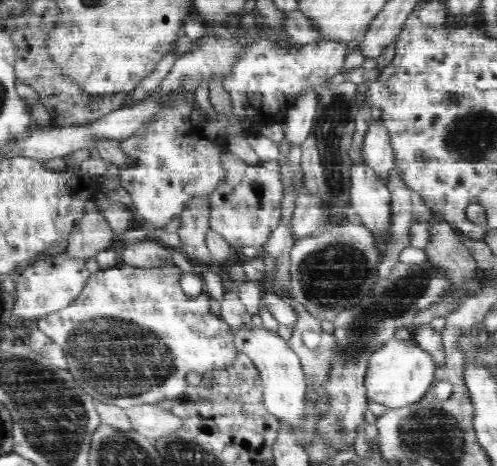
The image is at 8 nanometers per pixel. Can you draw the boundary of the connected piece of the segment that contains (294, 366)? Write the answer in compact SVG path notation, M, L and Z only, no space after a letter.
M254 327L248 332L235 332L234 340L237 351L242 352L252 361L254 368L260 375L263 383L263 401L267 411L282 423L298 425L305 415L308 391L305 374L298 355L288 346L287 341L284 341L278 334L269 333L264 327L260 329Z

